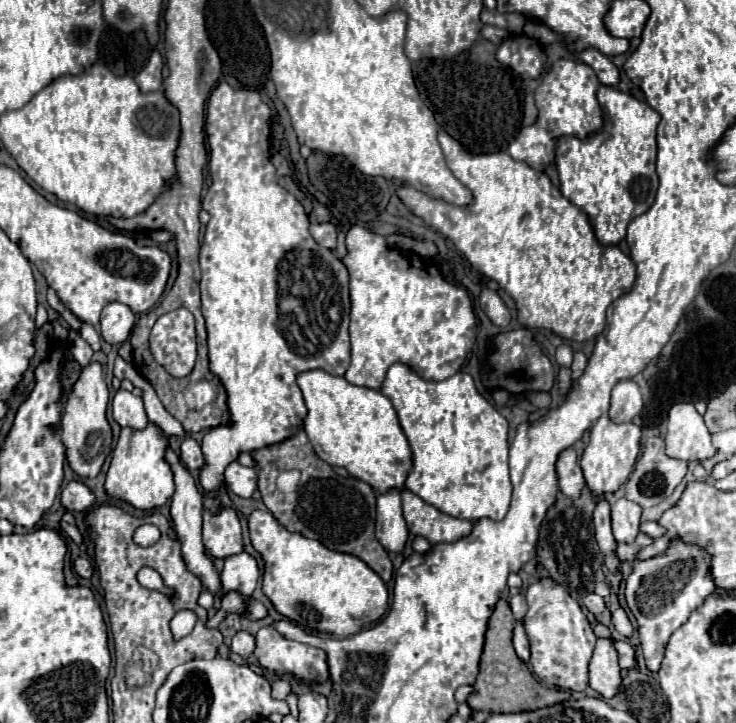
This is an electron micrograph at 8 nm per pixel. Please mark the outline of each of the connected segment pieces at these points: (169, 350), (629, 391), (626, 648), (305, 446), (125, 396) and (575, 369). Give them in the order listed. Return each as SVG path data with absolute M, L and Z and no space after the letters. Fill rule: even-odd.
M186 308L160 316L151 330L149 348L168 374L176 378L188 376L196 360L194 316Z
M620 380L612 388L608 416L616 424L624 424L624 422L630 422L642 410L642 406L644 406L644 402L642 402L638 384L632 380Z
M614 640L614 648L618 652L620 666L622 668L632 668L634 666L634 648L624 640Z
M304 430L282 444L252 452L252 458L258 462L258 490L262 492L262 500L286 530L298 532L312 540L320 540L334 552L352 554L364 560L384 582L392 578L392 562L388 558L388 552L374 536L376 492L372 486L354 476L338 476L332 466L316 456ZM292 468L300 470L302 474L298 490L292 494L280 494L276 490L276 476Z
M126 390L116 392L116 396L112 400L112 418L122 428L142 430L148 424L148 416L146 416L142 398L134 396L132 392L126 392Z
M576 352L574 354L574 362L570 366L570 370L572 370L572 384L576 384L578 376L582 376L582 372L584 372L584 368L586 368L586 356L582 352Z

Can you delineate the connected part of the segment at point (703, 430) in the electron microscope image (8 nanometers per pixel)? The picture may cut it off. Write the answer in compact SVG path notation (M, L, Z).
M674 404L668 412L666 454L676 460L702 462L716 454L710 432L692 404Z

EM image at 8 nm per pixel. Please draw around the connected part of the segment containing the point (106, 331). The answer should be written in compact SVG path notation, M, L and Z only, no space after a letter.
M112 302L102 310L100 326L102 326L102 338L108 344L122 344L128 340L130 330L136 322L134 312L120 302Z

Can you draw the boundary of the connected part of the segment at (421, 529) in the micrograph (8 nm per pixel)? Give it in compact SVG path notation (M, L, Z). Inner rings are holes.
M402 490L402 508L404 508L404 520L408 524L410 534L422 536L430 544L456 542L472 532L470 520L452 518L436 510L432 504L426 504L410 490Z

